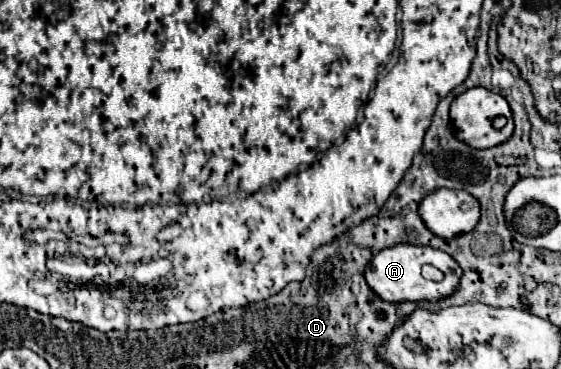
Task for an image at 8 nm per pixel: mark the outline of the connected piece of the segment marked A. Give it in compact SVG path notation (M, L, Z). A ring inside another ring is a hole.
M402 243L402 245L382 249L380 253L376 253L372 257L372 261L366 265L366 271L364 271L364 279L366 279L368 287L378 297L382 297L384 301L390 301L390 303L438 301L438 299L448 297L450 293L454 293L458 289L460 275L462 275L462 269L458 267L458 263L448 253L434 249L434 247L420 247L420 245L410 245L410 243ZM424 263L438 267L444 273L444 279L438 281L438 283L424 279L422 273L420 273L420 267Z

